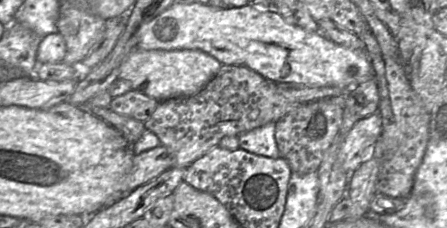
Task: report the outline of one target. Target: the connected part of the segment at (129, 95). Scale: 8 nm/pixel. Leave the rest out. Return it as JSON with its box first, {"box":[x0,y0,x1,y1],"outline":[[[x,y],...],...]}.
{"box":[110,89,158,122],"outline":[[[132,89],[112,98],[110,109],[117,114],[145,122],[155,111],[158,102],[154,98]]]}

